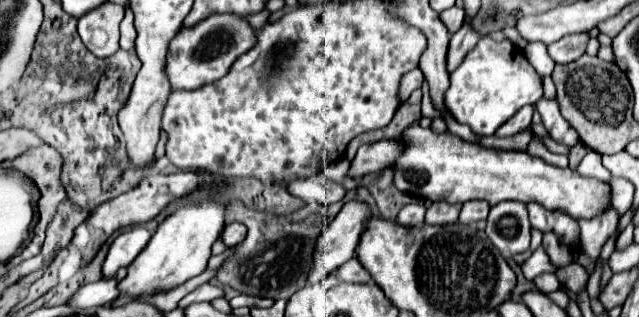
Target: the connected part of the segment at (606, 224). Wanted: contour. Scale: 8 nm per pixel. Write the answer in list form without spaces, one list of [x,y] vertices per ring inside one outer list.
[[[607,206],[601,214],[597,214],[591,220],[579,218],[583,252],[587,252],[593,260],[597,260],[597,256],[601,252],[601,246],[611,236],[611,232],[615,232],[617,222],[619,222],[619,212],[613,206]]]

